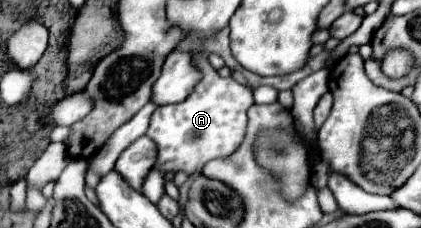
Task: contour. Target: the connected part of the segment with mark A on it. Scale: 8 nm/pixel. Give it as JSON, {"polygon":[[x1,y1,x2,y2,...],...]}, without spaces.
{"polygon":[[197,49,191,51,193,65,201,71,201,79,183,101,181,107,157,107,151,115,147,135,157,143,157,161,153,169,163,173,199,173,205,163,229,157,245,139,247,109,253,105,253,93,235,79,225,79,213,69,207,55]]}

